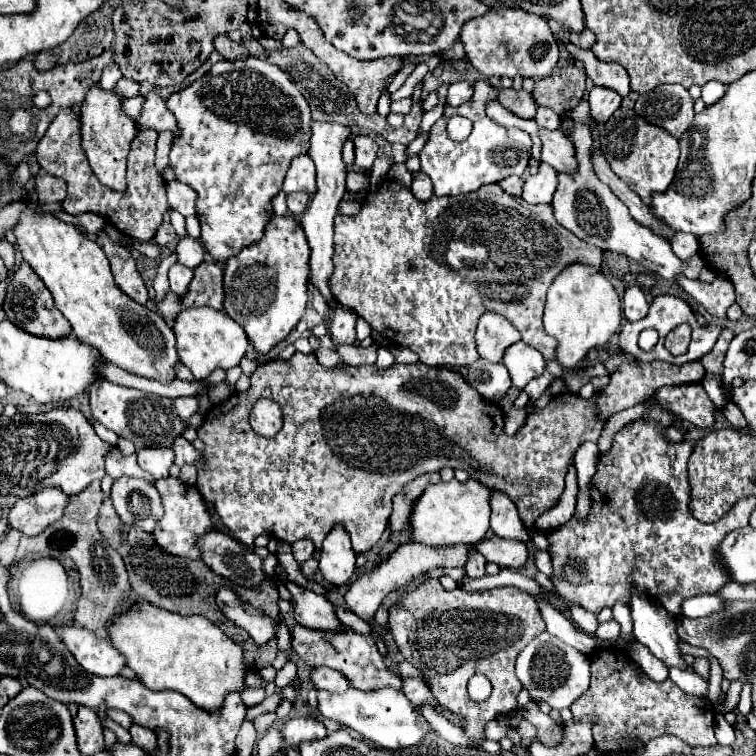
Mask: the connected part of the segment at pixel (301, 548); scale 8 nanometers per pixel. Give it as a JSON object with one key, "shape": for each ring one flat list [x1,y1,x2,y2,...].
{"shape":[[309,538,297,540,297,542,293,544,293,556,295,556,297,562,305,562,305,560,309,560,309,558,313,556,313,552,315,552,315,546,313,546,313,542,311,542]]}

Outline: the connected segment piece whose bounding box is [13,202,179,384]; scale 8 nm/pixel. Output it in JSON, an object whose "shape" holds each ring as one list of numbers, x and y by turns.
{"shape":[[35,202,23,210,13,232,25,262,29,262,45,282,55,306,71,322,79,342,99,350,103,360,131,374,161,384,169,384,177,378,175,366,179,356,173,330,159,312,139,306,115,286,109,260,95,242,87,240,77,226,53,218,53,214,35,214]]}

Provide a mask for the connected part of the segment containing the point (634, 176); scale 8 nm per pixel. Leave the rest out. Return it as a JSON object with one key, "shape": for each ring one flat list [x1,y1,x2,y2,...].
{"shape":[[619,108,603,126,603,134,599,136,603,154,611,164,611,170,633,190,639,194,645,206,651,206,651,196,655,192,665,192,673,182,675,168,679,162,679,142,667,134,667,130,659,126,651,126,643,118,639,118,633,108]]}

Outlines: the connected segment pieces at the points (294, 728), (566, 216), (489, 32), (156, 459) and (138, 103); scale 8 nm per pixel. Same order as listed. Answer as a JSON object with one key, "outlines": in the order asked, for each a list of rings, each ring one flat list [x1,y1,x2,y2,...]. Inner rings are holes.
{"outlines":[[[293,718,287,720,283,730,281,730,283,738,287,744,291,746,299,746,301,740,317,740,317,738,325,738,327,730,323,726,323,722,315,720,315,718]],[[583,100,575,110,569,110,567,114,575,114,575,118,579,118,579,130,575,134,571,134,573,144,577,148,579,172,577,174,559,174,559,186,553,196,555,220,561,226,565,226,569,232,573,232,577,238,581,238,583,242,597,246,601,250,625,254,627,258,641,262,647,270,655,272,657,276,661,276,665,280,675,280,677,276,697,280,699,272,705,266,705,260,699,254,691,256,689,260,677,258,677,254,671,250,671,244,665,238,651,234,651,230,647,230,645,226,639,226,629,216,627,206,623,202,619,202,619,198,615,198,615,194,611,194,611,190,607,190,607,186,603,186,603,182,599,182,599,178,595,178,595,174,591,170,591,156,589,156,591,132,587,130,587,126,583,126,583,122,587,122,587,118,591,118,587,100]],[[513,8,491,10,487,16,469,20,463,26,459,38,465,46,467,60,485,78,491,78,491,76,545,78,553,72,559,60,559,46,547,20,523,10,513,10]],[[141,448,137,452,137,462,143,470,151,472,157,480,169,476,169,468,173,464,173,450,171,448]],[[141,96,127,98,123,102,123,110,125,114,129,114,131,118,137,118,137,116,139,116,139,112,141,112,141,106,143,106,143,98,141,98]]]}

